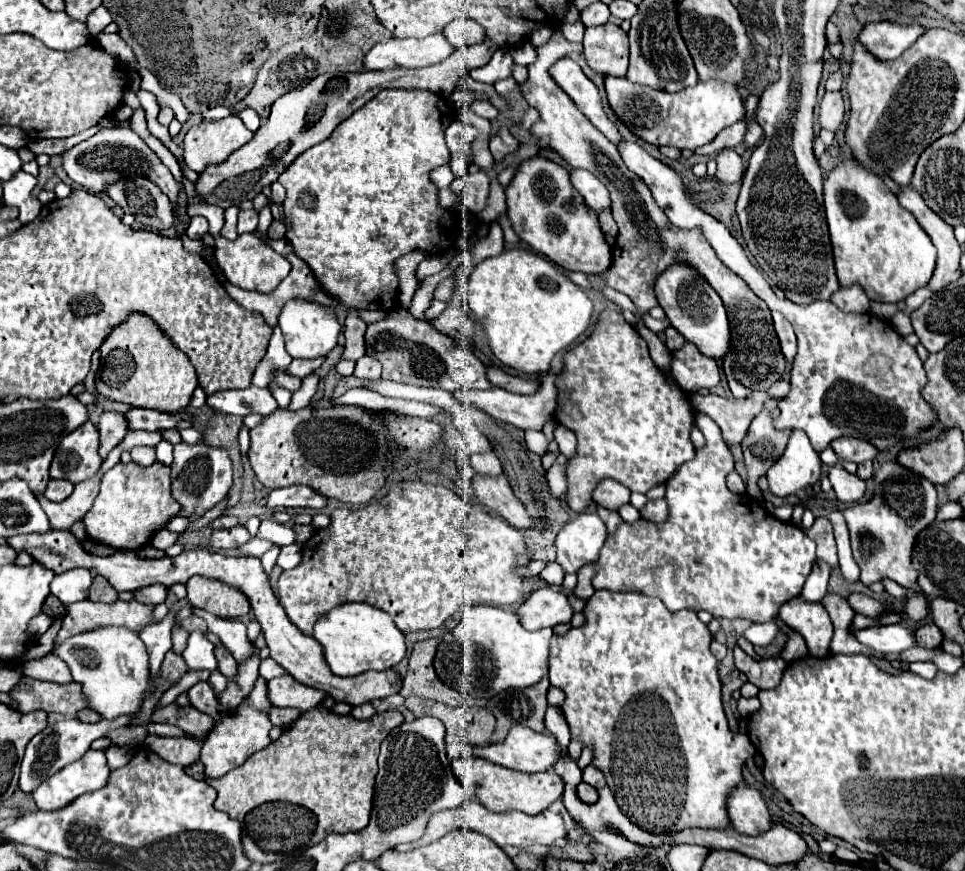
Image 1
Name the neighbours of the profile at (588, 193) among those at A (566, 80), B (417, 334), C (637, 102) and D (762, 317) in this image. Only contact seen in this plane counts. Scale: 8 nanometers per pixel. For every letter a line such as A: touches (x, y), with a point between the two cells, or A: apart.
A: apart
B: apart
C: apart
D: touches (597, 179)

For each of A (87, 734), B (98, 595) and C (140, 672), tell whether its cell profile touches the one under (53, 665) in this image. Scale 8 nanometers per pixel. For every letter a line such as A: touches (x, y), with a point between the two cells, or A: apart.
A: apart
B: apart
C: touches (65, 663)

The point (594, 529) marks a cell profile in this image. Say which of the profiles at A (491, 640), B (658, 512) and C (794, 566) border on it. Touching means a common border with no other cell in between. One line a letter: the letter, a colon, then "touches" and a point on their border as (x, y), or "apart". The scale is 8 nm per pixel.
A: apart
B: apart
C: touches (600, 550)

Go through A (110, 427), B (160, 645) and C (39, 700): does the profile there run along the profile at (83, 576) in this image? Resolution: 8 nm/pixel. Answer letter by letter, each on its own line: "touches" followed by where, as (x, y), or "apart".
A: apart
B: apart
C: apart

